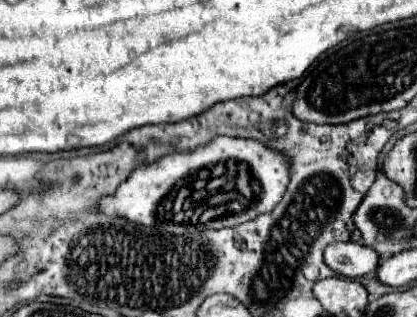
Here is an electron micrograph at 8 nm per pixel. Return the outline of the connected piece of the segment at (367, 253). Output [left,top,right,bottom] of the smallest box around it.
[325,242,379,278]

